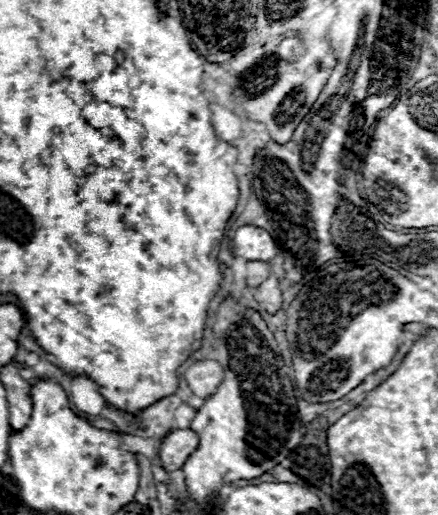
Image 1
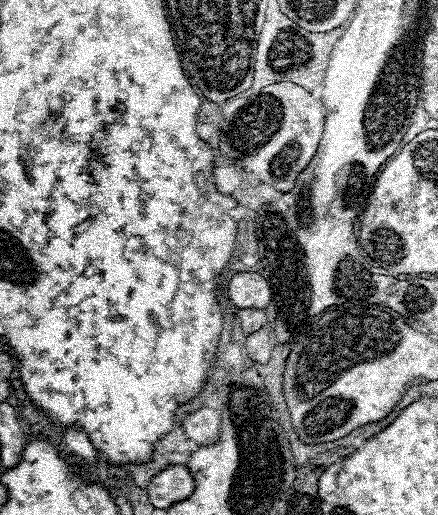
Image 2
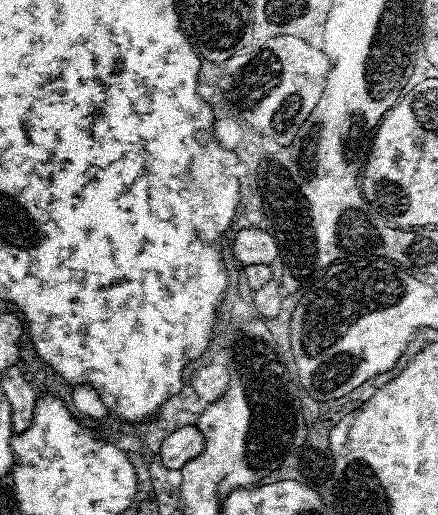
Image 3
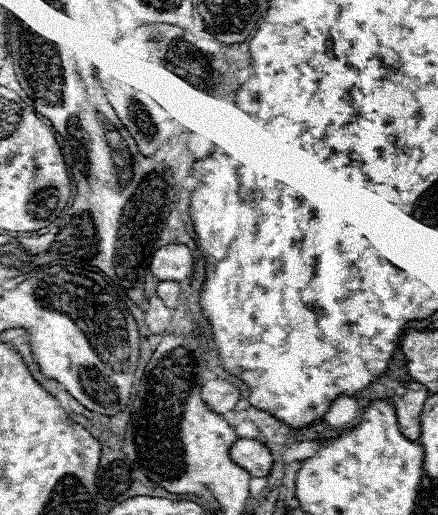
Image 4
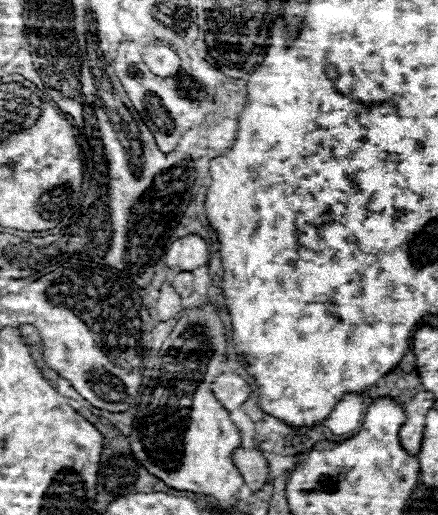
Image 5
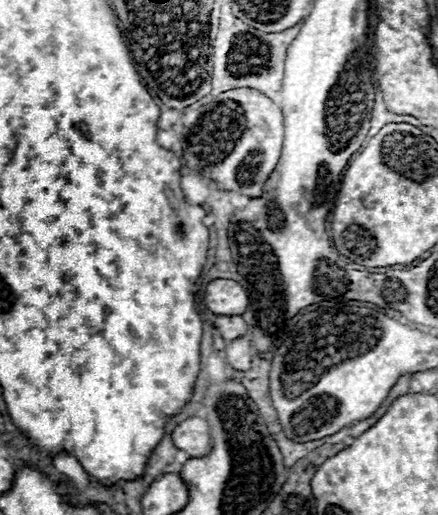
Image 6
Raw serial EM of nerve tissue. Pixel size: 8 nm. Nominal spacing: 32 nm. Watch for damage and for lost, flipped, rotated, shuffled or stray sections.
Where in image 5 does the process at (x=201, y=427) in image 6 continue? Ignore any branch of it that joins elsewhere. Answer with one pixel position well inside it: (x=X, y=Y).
(x=229, y=390)

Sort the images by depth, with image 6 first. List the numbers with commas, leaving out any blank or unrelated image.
6, 2, 3, 4, 1, 5

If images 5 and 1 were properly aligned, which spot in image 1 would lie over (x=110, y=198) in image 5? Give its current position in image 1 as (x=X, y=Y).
(x=333, y=191)

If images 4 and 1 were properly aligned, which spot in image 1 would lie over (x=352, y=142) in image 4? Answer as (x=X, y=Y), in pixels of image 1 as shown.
(x=93, y=155)

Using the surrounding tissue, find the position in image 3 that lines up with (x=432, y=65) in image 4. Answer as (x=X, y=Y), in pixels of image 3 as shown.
(x=12, y=75)

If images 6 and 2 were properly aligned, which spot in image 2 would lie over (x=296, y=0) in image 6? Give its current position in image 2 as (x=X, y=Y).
(x=343, y=1)

